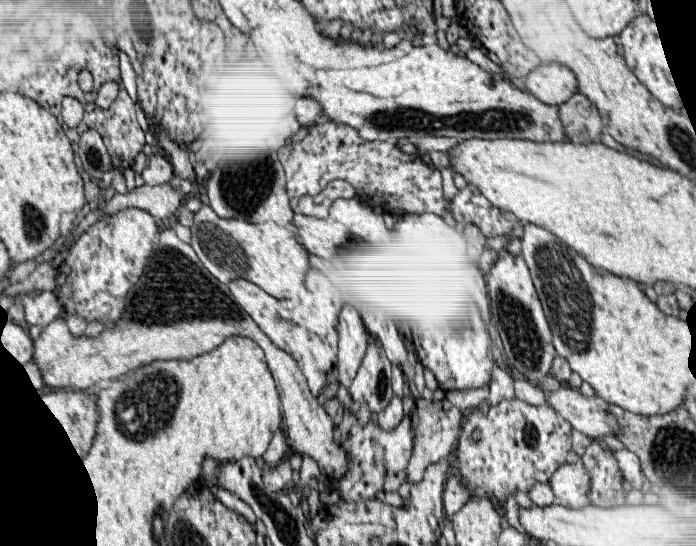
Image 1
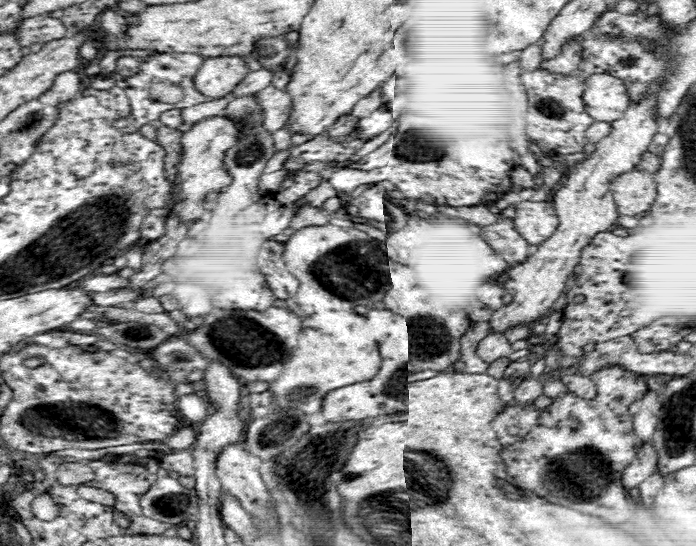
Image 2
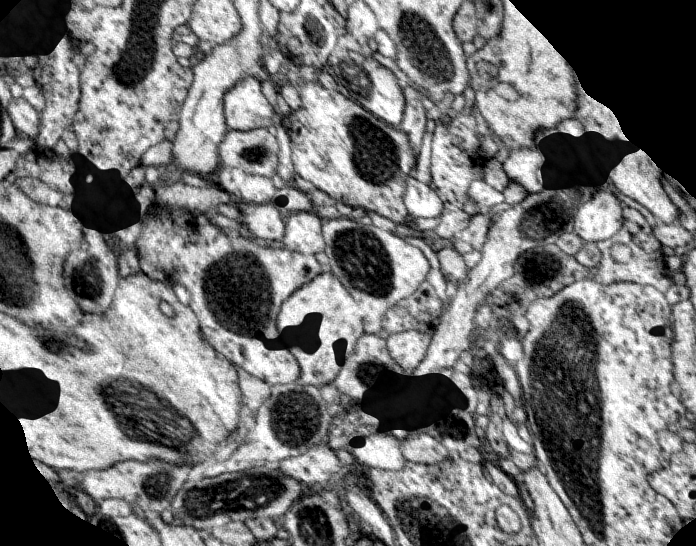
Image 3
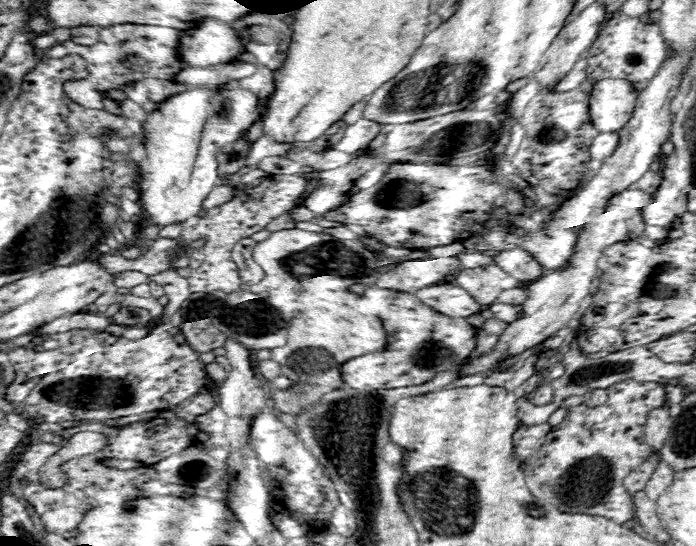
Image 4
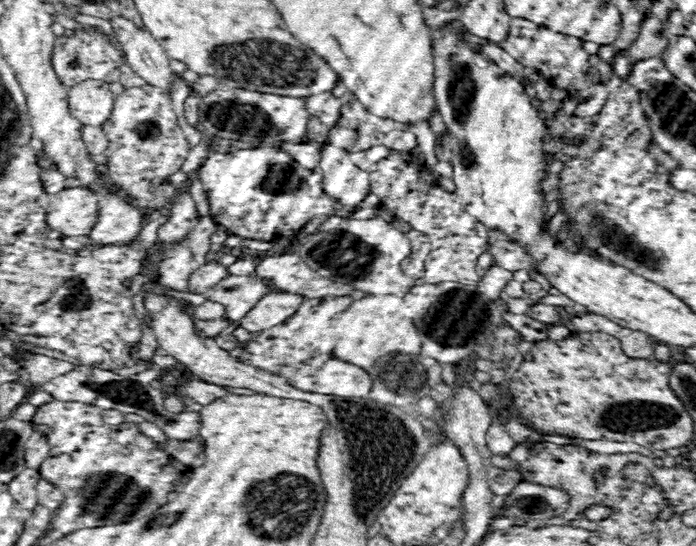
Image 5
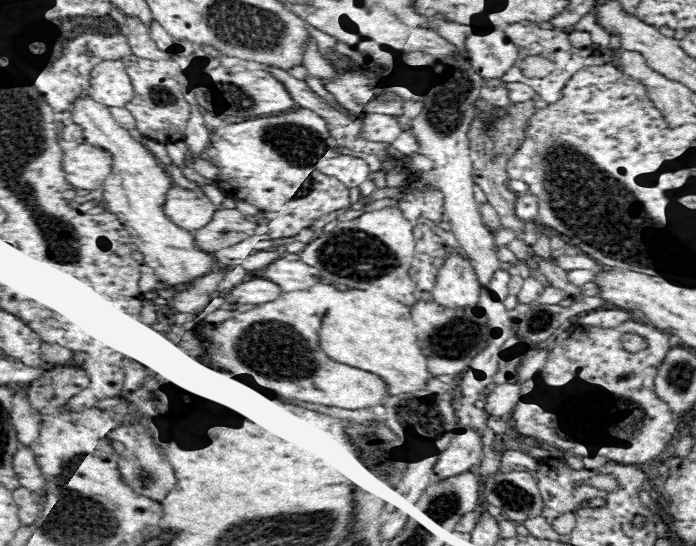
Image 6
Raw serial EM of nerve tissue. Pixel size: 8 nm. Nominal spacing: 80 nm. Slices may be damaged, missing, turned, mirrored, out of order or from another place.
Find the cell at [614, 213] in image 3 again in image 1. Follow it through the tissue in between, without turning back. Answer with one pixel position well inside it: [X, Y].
[552, 84]

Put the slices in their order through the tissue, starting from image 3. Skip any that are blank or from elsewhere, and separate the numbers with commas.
3, 6, 2, 4, 5, 1

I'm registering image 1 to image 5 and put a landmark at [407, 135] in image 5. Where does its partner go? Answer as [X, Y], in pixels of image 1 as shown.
[459, 168]

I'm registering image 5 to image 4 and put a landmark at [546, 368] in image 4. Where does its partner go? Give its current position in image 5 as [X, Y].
[170, 383]

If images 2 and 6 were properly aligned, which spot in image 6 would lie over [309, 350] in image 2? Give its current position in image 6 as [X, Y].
[402, 341]

